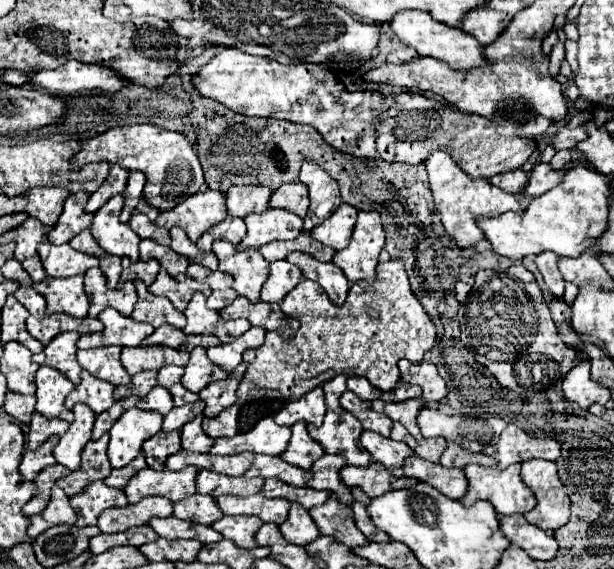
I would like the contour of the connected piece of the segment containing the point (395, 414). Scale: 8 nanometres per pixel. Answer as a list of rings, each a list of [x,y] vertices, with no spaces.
[[[408,399],[402,403],[386,403],[386,401],[372,401],[370,403],[370,407],[374,411],[388,415],[392,421],[400,421],[416,439],[422,439],[420,427],[416,423],[416,415],[424,405],[426,405],[424,399]]]

